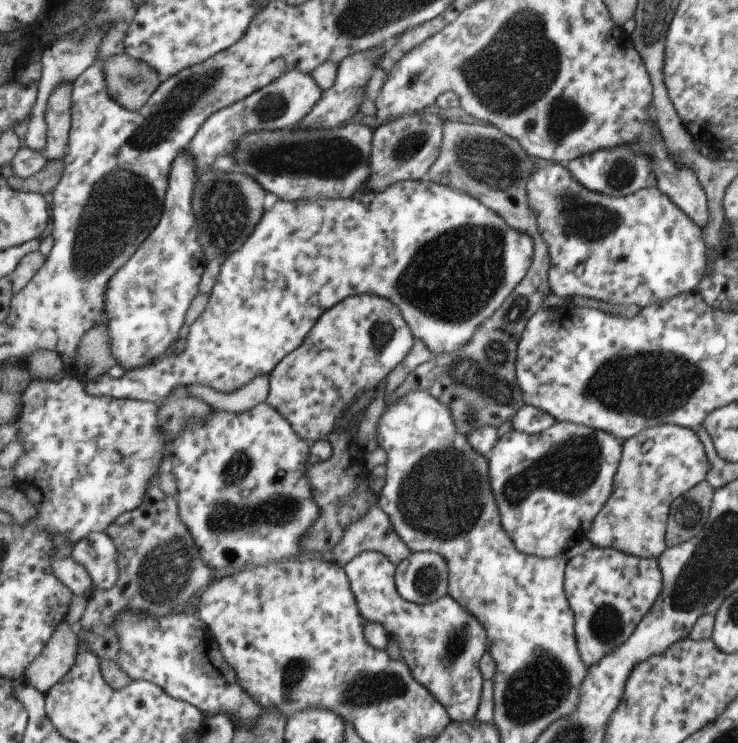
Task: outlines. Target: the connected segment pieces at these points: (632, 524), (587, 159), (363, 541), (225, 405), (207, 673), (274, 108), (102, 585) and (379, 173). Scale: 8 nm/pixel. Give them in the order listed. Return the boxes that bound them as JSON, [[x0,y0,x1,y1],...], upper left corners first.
[[586,424,709,559],[564,147,657,198],[332,504,412,568],[187,374,269,413],[113,610,264,727],[186,70,323,180],[71,530,118,590],[366,112,443,193]]

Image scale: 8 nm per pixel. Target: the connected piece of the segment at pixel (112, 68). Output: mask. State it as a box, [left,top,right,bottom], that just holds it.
[102,52,160,113]

